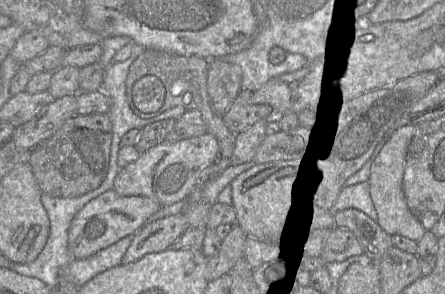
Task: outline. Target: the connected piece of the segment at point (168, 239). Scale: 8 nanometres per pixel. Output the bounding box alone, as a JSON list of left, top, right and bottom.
[121,214,187,264]

